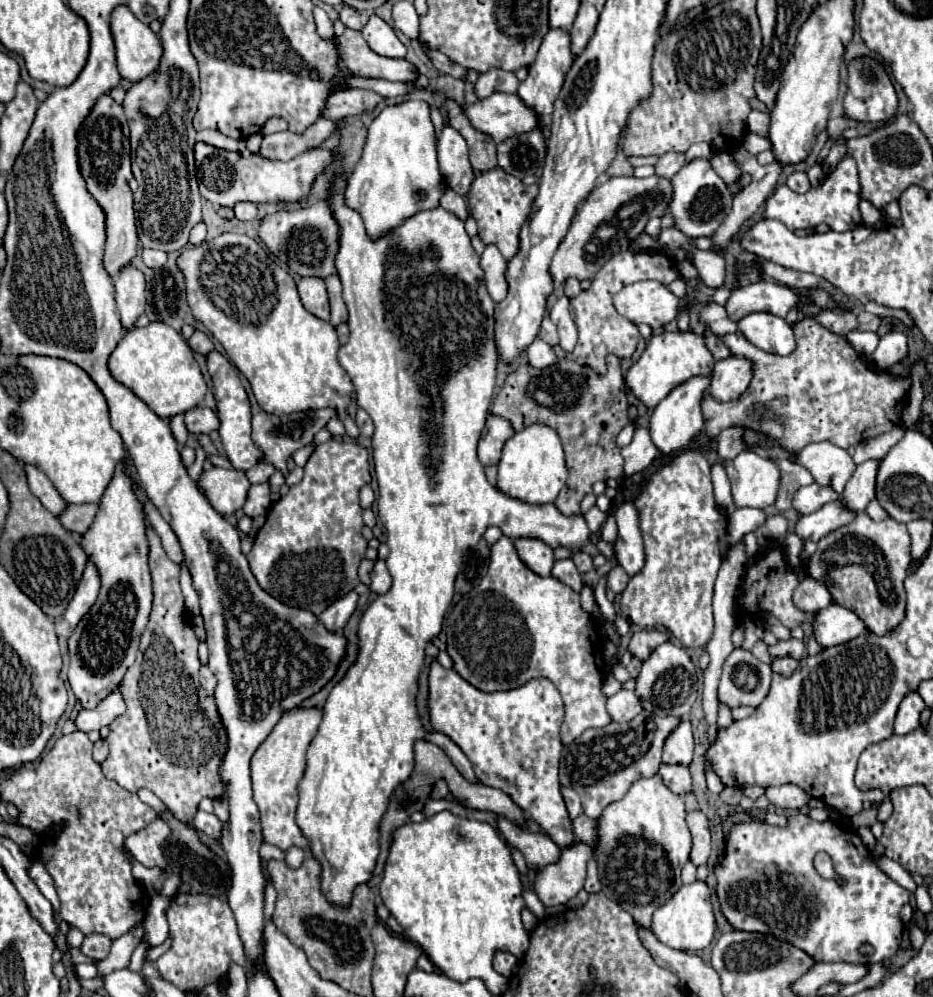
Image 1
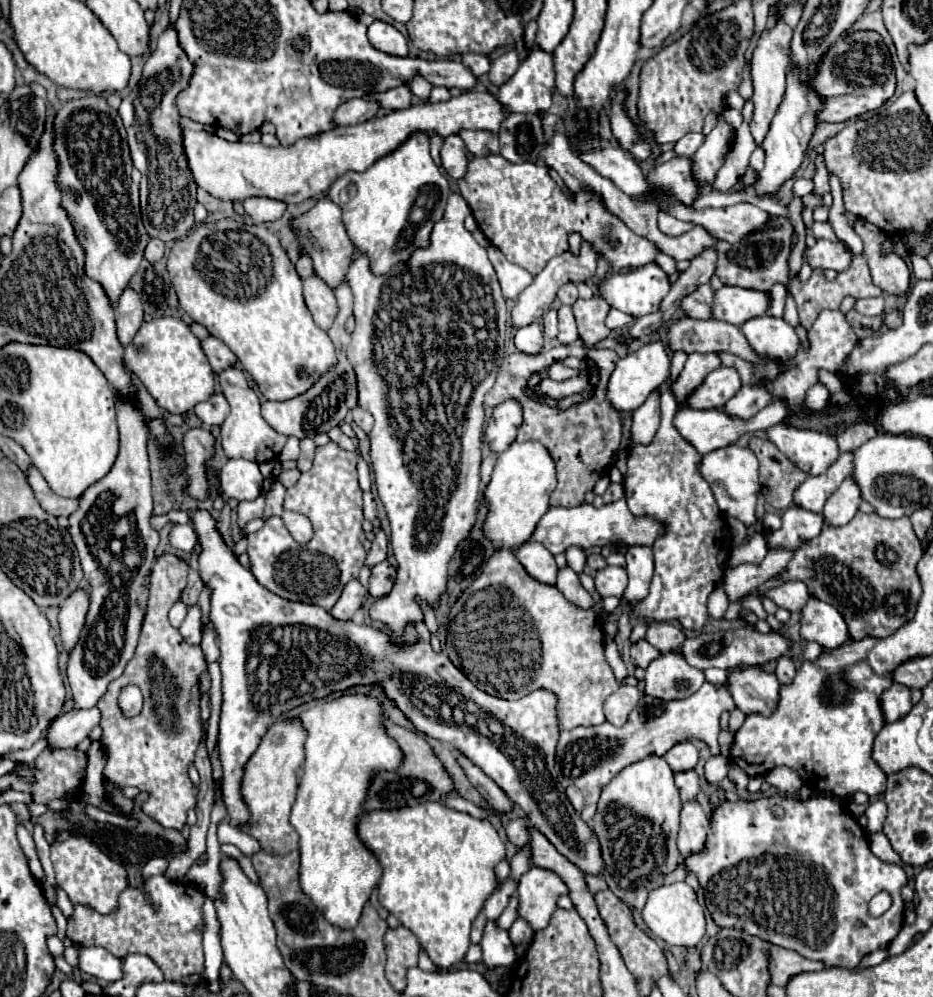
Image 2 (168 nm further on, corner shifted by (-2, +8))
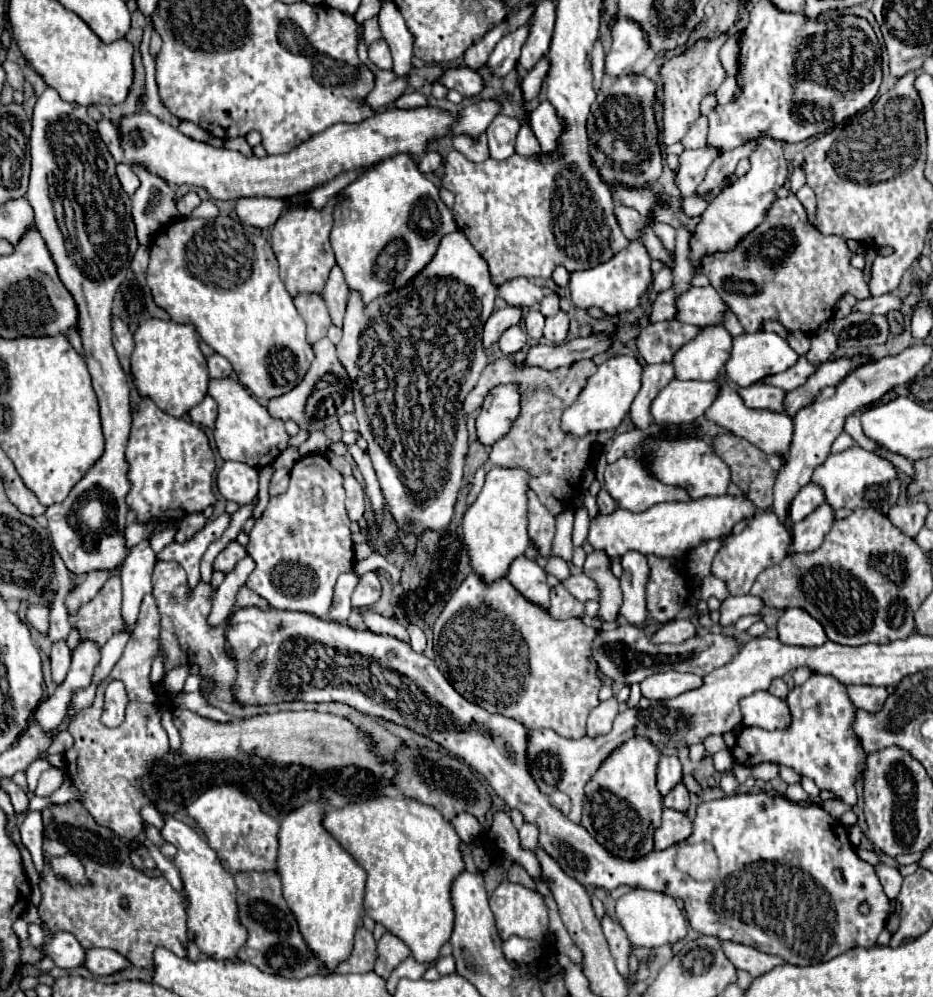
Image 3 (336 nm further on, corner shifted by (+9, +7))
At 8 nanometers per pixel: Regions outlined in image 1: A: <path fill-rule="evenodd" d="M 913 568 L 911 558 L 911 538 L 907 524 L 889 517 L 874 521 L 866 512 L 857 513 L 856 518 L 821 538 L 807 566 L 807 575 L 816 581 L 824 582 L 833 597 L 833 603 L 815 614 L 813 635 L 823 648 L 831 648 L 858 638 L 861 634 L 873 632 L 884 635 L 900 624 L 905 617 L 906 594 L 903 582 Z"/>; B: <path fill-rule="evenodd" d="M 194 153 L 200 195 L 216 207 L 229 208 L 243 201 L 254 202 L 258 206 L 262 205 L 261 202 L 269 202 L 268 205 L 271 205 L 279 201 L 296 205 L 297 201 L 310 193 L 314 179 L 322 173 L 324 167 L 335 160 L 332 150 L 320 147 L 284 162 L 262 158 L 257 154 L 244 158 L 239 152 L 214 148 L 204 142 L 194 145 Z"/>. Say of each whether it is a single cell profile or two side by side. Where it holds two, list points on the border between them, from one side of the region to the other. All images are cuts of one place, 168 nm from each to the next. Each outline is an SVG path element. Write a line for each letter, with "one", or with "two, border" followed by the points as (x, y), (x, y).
A: two, border (833, 603), (839, 603), (851, 609), (869, 630)
B: one

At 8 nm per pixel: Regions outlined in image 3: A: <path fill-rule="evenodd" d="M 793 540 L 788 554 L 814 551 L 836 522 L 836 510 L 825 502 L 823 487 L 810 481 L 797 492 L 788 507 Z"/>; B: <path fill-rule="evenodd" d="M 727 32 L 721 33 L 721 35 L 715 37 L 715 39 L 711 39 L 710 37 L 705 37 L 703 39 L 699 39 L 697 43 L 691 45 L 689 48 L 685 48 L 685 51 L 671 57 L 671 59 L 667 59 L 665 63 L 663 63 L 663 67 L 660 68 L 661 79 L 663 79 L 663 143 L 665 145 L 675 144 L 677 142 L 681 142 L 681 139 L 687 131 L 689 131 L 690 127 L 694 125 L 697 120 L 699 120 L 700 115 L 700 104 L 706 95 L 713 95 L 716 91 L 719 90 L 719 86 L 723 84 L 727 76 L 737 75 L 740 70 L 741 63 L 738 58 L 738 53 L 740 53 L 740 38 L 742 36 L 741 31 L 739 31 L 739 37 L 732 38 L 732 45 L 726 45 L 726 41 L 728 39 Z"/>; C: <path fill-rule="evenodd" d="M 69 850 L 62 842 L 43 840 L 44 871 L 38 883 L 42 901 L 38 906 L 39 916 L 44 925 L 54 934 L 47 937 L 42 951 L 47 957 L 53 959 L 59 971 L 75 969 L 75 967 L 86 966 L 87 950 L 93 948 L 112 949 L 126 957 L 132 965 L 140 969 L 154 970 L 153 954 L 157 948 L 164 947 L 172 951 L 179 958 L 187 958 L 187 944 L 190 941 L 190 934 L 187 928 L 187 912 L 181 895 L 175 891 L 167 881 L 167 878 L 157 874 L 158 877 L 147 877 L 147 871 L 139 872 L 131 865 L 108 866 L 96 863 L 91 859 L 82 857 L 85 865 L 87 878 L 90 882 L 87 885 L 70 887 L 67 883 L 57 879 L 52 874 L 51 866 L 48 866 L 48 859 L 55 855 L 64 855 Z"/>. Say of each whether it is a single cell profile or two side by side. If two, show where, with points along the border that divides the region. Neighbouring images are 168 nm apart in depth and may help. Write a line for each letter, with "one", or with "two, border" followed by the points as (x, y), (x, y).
A: two, border (824, 502), (819, 504), (805, 518), (791, 524)
B: two, border (725, 45), (719, 50), (718, 56), (727, 75)
C: two, border (54, 932), (61, 930), (69, 932), (86, 950)

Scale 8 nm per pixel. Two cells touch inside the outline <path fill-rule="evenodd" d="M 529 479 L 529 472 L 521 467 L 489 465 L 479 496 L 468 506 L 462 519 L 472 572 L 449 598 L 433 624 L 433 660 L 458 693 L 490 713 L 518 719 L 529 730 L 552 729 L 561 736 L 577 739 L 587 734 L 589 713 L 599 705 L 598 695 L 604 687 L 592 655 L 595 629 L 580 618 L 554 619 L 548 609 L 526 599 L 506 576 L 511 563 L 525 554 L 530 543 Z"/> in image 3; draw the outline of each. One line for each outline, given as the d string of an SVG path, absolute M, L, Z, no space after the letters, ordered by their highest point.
M489 465L477 500L468 506L462 519L472 572L491 582L504 577L511 563L525 554L530 543L528 532L528 494L530 475L521 467Z
M471 572L463 583L459 585L457 591L453 593L449 601L445 604L445 608L439 614L439 618L435 620L432 630L433 643L433 660L439 671L443 673L445 679L455 687L456 691L463 695L465 699L472 701L480 707L484 707L490 713L500 713L506 717L512 717L521 721L529 730L535 729L552 729L555 733L566 736L570 739L577 739L587 734L586 723L590 711L599 705L600 689L604 687L599 669L595 660L593 660L592 646L595 640L595 629L585 625L580 618L569 618L564 620L554 619L548 609L540 607L538 603L532 603L530 599L526 599L520 591L509 582L507 576L499 577L495 581L485 581L483 576L478 573Z

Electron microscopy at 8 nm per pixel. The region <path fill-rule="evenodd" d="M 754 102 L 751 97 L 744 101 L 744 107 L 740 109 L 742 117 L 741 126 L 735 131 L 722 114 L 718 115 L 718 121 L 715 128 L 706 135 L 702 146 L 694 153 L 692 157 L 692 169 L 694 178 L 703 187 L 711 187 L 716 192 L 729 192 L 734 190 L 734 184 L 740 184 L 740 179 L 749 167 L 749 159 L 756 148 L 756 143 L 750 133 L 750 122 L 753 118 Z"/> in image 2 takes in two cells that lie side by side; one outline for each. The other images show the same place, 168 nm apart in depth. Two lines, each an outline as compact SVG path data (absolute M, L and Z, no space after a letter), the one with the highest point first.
M751 97L744 101L744 107L740 109L742 117L741 126L735 131L735 139L731 145L730 153L726 155L716 177L712 181L711 189L716 192L729 192L734 190L734 184L740 184L740 179L749 167L749 159L756 148L756 143L750 133L750 122L753 118L754 102Z
M719 114L715 128L706 135L702 146L692 157L694 178L703 187L711 187L717 170L726 160L726 155L730 153L733 139L735 139L735 129L722 114Z

